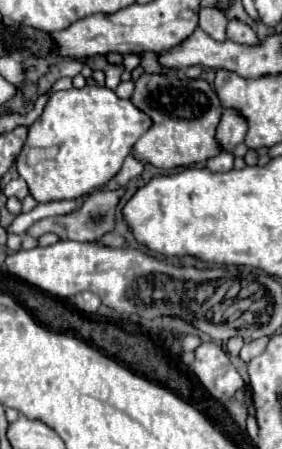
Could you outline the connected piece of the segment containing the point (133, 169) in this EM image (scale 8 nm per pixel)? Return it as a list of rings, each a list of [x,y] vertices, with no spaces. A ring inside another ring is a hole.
[[[130,154],[130,156],[124,160],[124,166],[122,166],[120,174],[116,174],[116,178],[114,178],[112,182],[108,182],[108,186],[104,186],[104,188],[112,190],[112,188],[118,188],[118,186],[124,186],[124,184],[128,184],[132,178],[136,178],[142,170],[144,170],[144,162]]]

